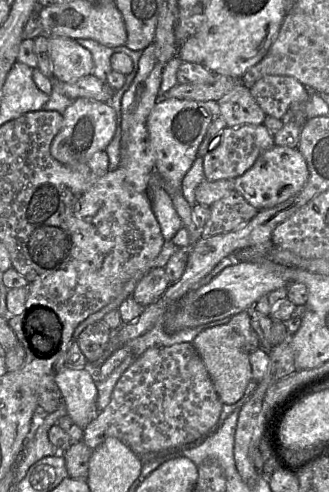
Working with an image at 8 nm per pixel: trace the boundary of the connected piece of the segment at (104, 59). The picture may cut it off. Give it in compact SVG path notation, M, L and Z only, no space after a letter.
M77 39L77 42L91 52L93 57L92 75L104 83L107 83L107 76L113 70L110 59L114 52L122 53L122 51L125 51L130 54L134 59L133 71L138 70L138 61L142 51L133 51L126 46L112 48L92 39Z

